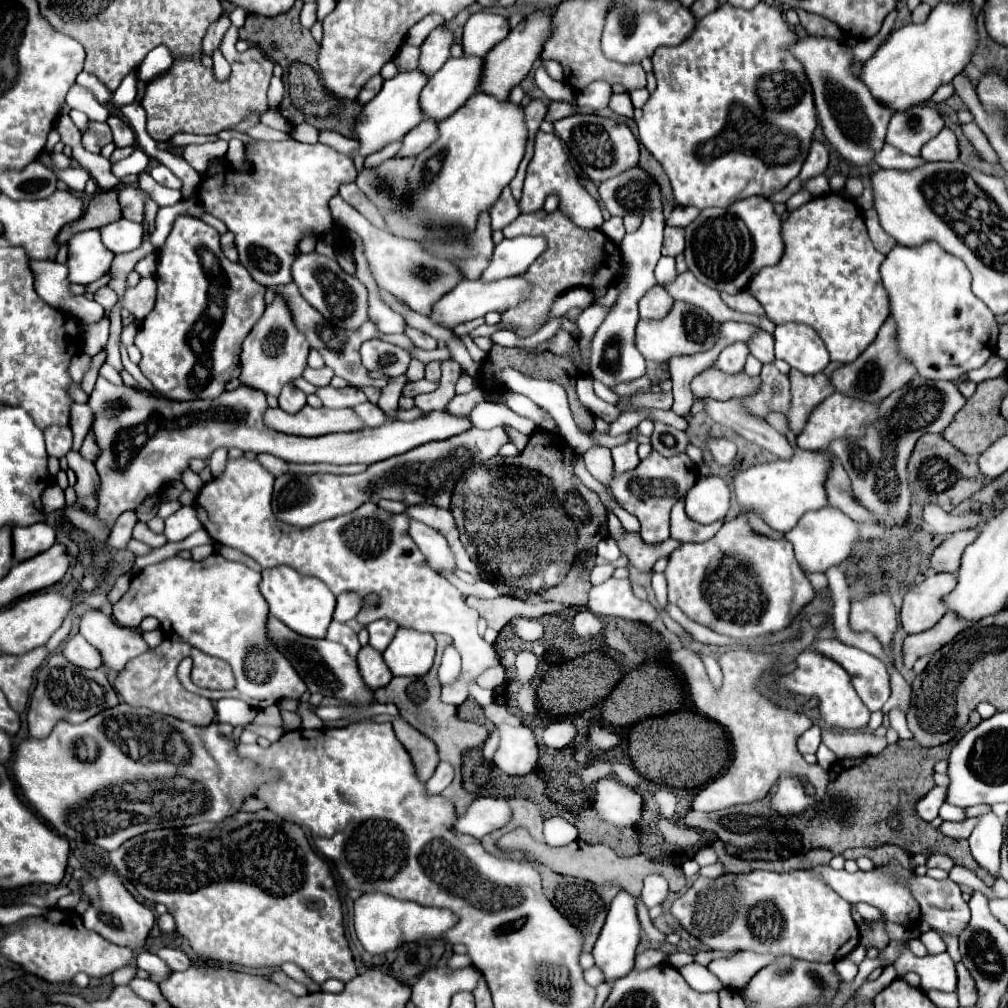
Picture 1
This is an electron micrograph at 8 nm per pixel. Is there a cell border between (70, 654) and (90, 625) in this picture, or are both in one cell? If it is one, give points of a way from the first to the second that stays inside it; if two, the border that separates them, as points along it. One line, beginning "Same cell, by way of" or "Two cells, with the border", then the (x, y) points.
Two cells, with the border (78, 633), (81, 633), (81, 636), (99, 651), (103, 666)

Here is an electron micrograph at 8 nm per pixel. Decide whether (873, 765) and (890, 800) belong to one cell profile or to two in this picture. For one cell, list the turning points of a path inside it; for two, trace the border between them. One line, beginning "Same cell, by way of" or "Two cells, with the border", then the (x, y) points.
Same cell, by way of (886, 783)

